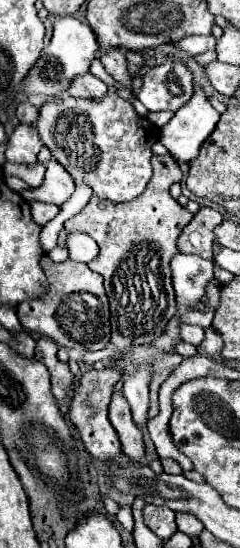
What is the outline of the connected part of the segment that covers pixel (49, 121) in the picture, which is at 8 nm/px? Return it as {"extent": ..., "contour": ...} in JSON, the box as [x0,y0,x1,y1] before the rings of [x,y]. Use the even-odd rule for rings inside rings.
{"extent":[36,86,160,202],"contour":[[[114,86],[108,88],[108,94],[102,100],[84,100],[62,94],[58,100],[46,102],[40,108],[36,128],[52,156],[64,164],[76,182],[84,180],[90,184],[98,198],[112,202],[134,200],[144,192],[152,178],[152,144],[158,140],[160,128],[148,124]],[[90,148],[96,148],[98,152],[90,154]]]}

